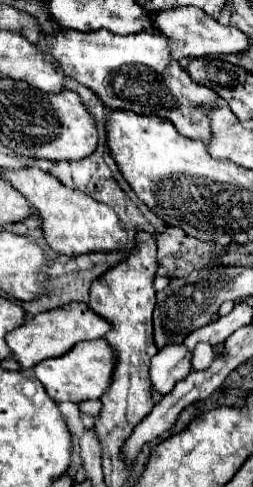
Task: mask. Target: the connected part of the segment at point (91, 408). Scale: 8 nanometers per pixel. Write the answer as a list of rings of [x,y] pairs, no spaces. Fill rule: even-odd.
[[[100,399],[89,400],[79,404],[80,412],[92,417],[99,414],[101,407],[102,403],[100,402]]]

